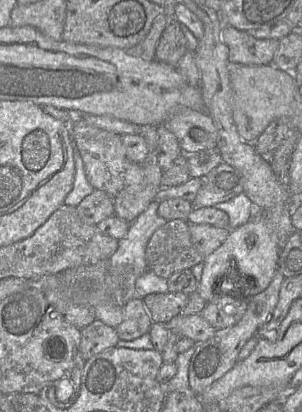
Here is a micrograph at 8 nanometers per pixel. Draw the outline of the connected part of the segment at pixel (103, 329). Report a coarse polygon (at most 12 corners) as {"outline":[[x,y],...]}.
{"outline":[[95,319],[81,330],[82,357],[117,346],[115,328]]}

